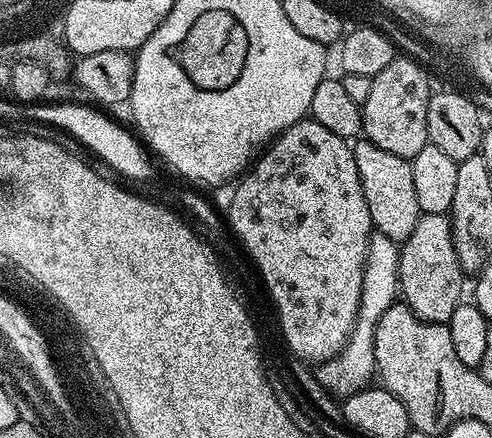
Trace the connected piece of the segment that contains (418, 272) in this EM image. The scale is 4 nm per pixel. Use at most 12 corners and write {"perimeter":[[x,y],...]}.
{"perimeter":[[422,214],[399,249],[399,291],[447,323],[466,278],[449,217]]}

